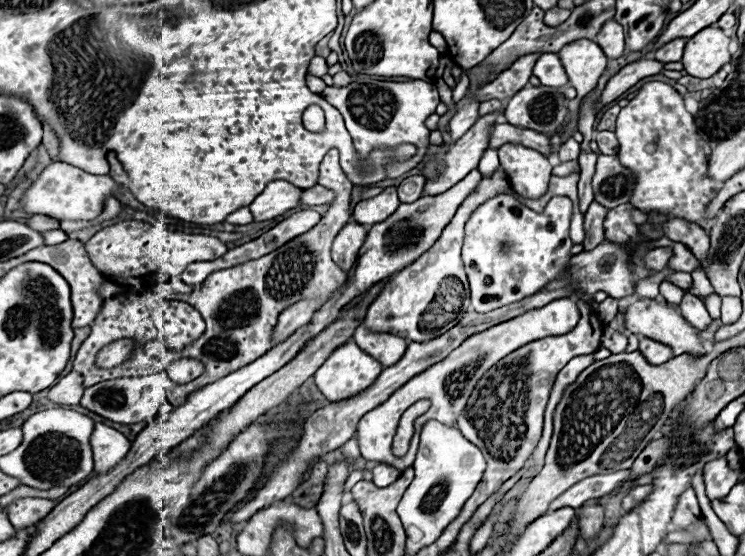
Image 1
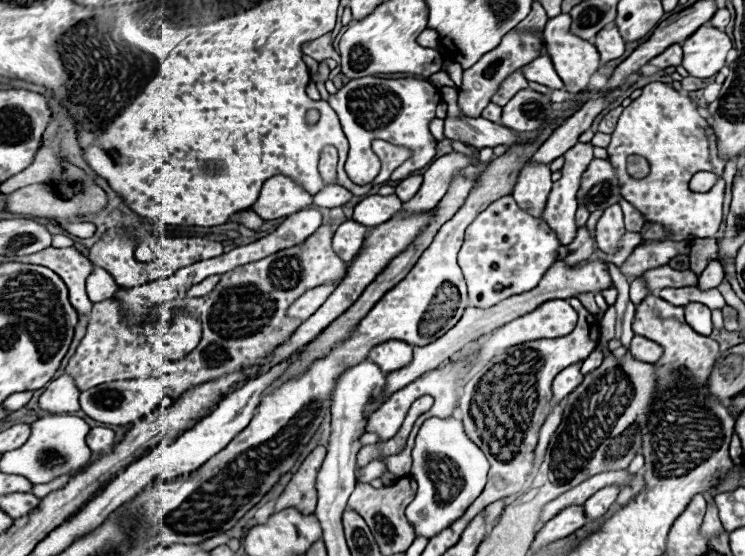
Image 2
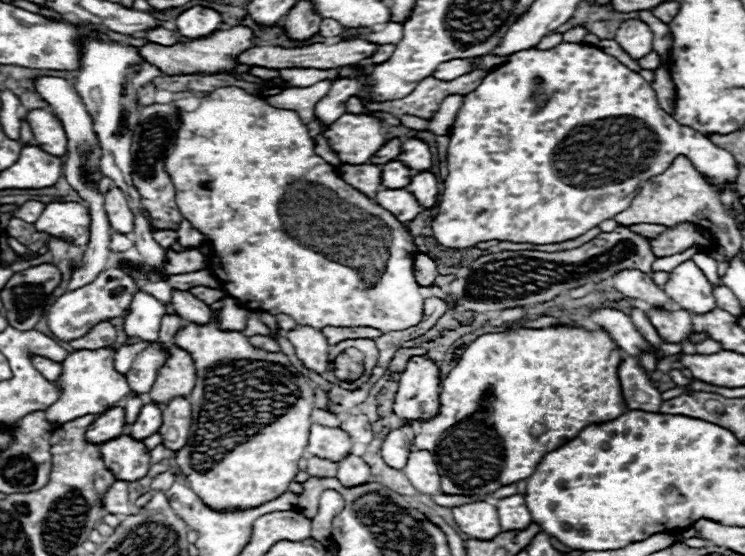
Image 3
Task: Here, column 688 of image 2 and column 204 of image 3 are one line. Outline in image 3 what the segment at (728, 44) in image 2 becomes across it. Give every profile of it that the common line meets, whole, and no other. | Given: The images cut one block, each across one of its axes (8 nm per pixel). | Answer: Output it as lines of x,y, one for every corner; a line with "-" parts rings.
232,26
228,30
214,30
214,34
206,38
192,38
192,40
176,42
174,46
158,46
154,42
148,42
146,46
138,48
138,54
146,62
160,68
166,76
182,76
182,74
196,74
196,72
216,74
216,72
232,72
238,66
236,56
254,44
256,44
256,38
254,38
252,28

